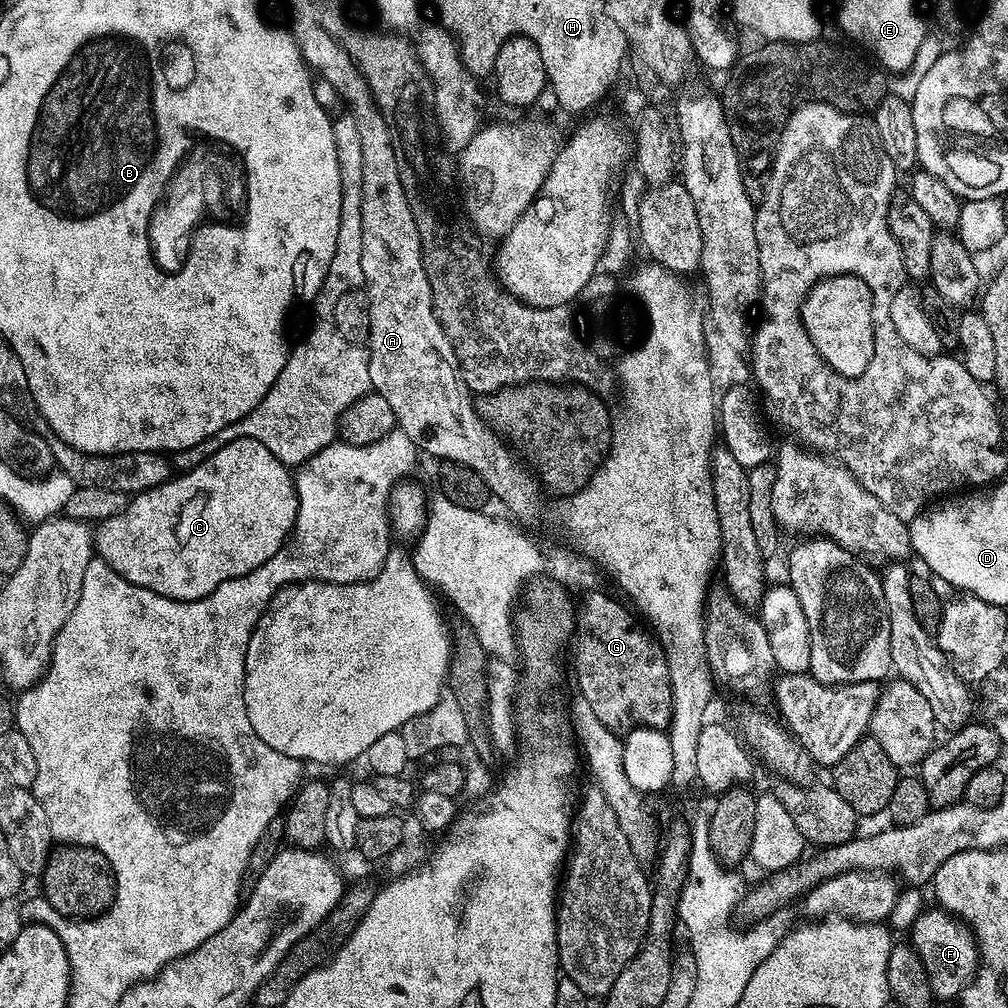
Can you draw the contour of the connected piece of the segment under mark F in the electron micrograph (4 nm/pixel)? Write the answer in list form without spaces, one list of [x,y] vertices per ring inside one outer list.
[[[931,906],[912,924],[912,937],[910,943],[912,948],[918,954],[922,965],[925,967],[926,974],[929,975],[932,995],[937,1001],[953,1000],[955,1001],[963,992],[967,984],[973,983],[976,979],[976,972],[980,969],[980,944],[977,941],[972,929],[964,921],[956,916],[951,916],[949,912],[944,911],[943,907]]]

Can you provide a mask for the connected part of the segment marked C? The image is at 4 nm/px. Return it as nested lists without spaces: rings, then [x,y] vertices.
[[[245,436],[234,438],[234,442],[226,442],[226,446],[222,446],[222,450],[210,454],[210,458],[206,458],[198,466],[181,471],[181,473],[181,476],[173,475],[164,483],[154,486],[150,490],[135,493],[129,499],[128,505],[118,514],[114,514],[114,518],[106,518],[102,521],[102,526],[97,527],[94,532],[94,552],[99,559],[107,562],[119,576],[126,578],[126,582],[130,582],[134,586],[142,586],[154,594],[162,594],[162,598],[171,600],[201,600],[214,590],[218,590],[218,586],[222,586],[222,582],[230,582],[230,578],[250,574],[250,570],[258,570],[258,566],[262,566],[262,562],[266,562],[270,558],[274,558],[274,554],[278,554],[278,550],[284,545],[285,540],[292,535],[300,499],[296,493],[296,482],[289,465],[274,458],[274,454],[270,454],[270,450],[266,450],[266,446],[262,446],[262,442]]]

